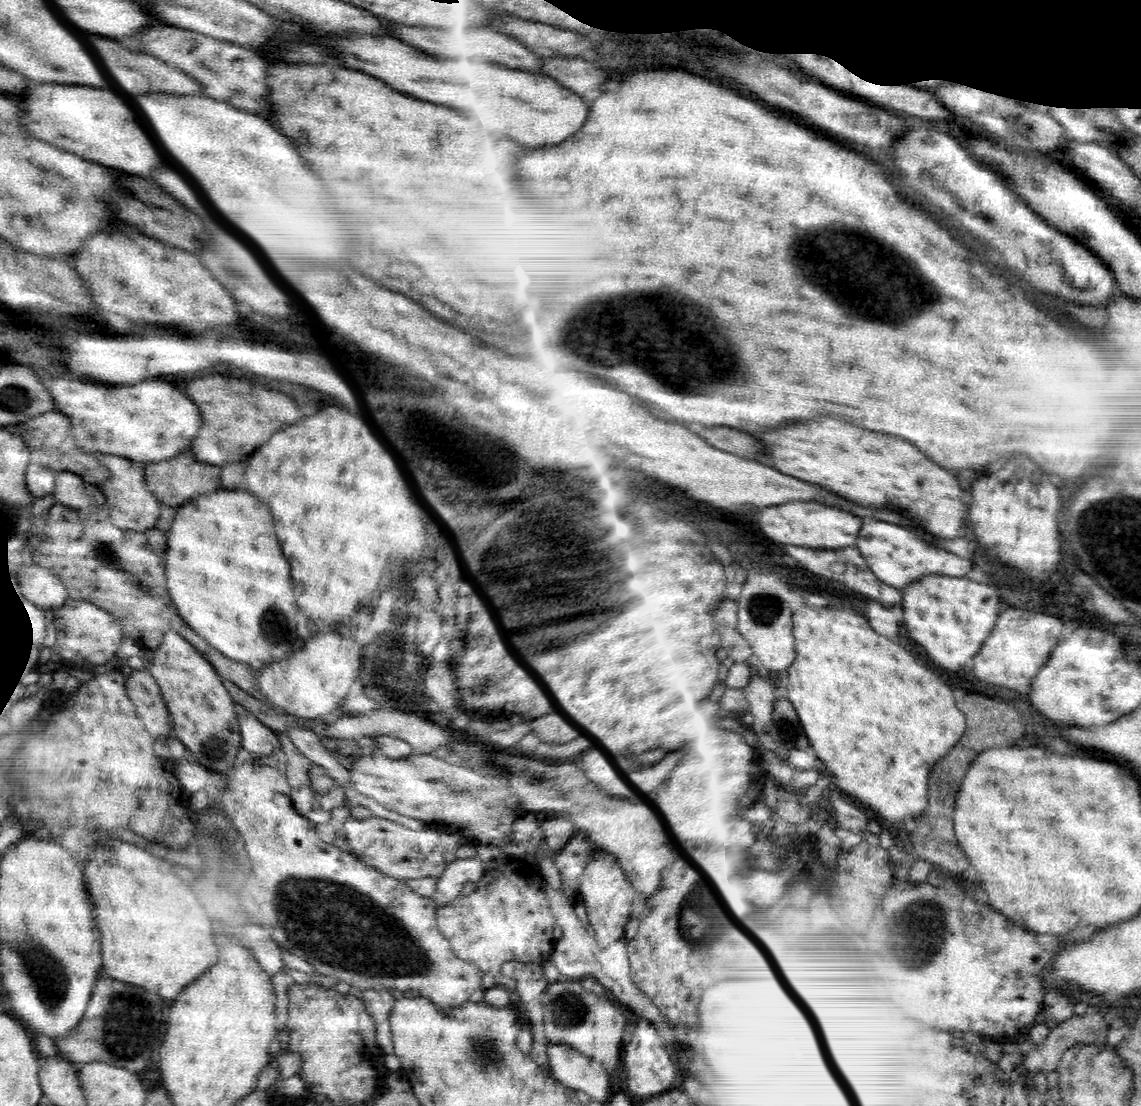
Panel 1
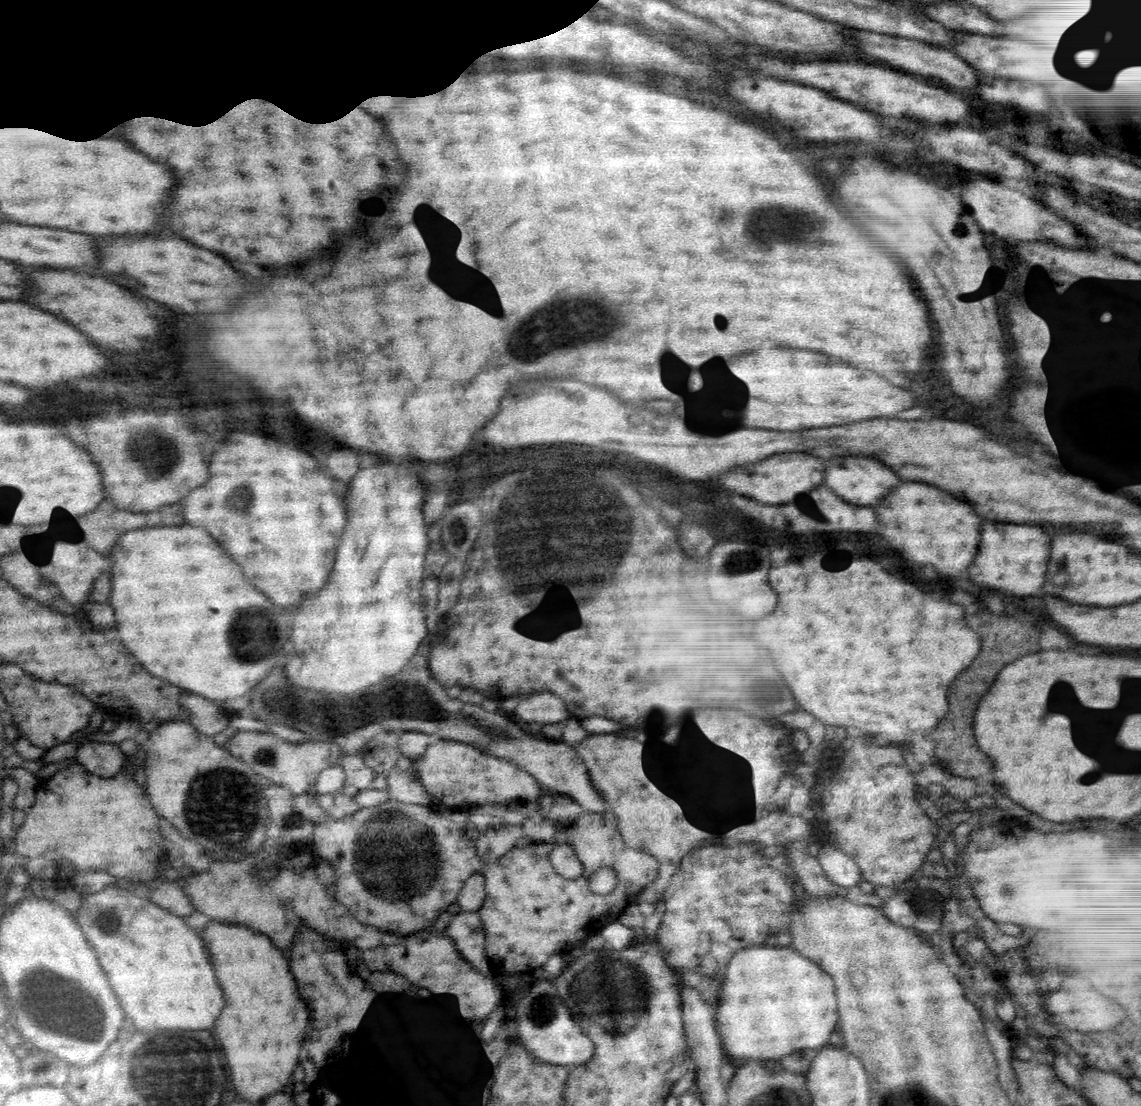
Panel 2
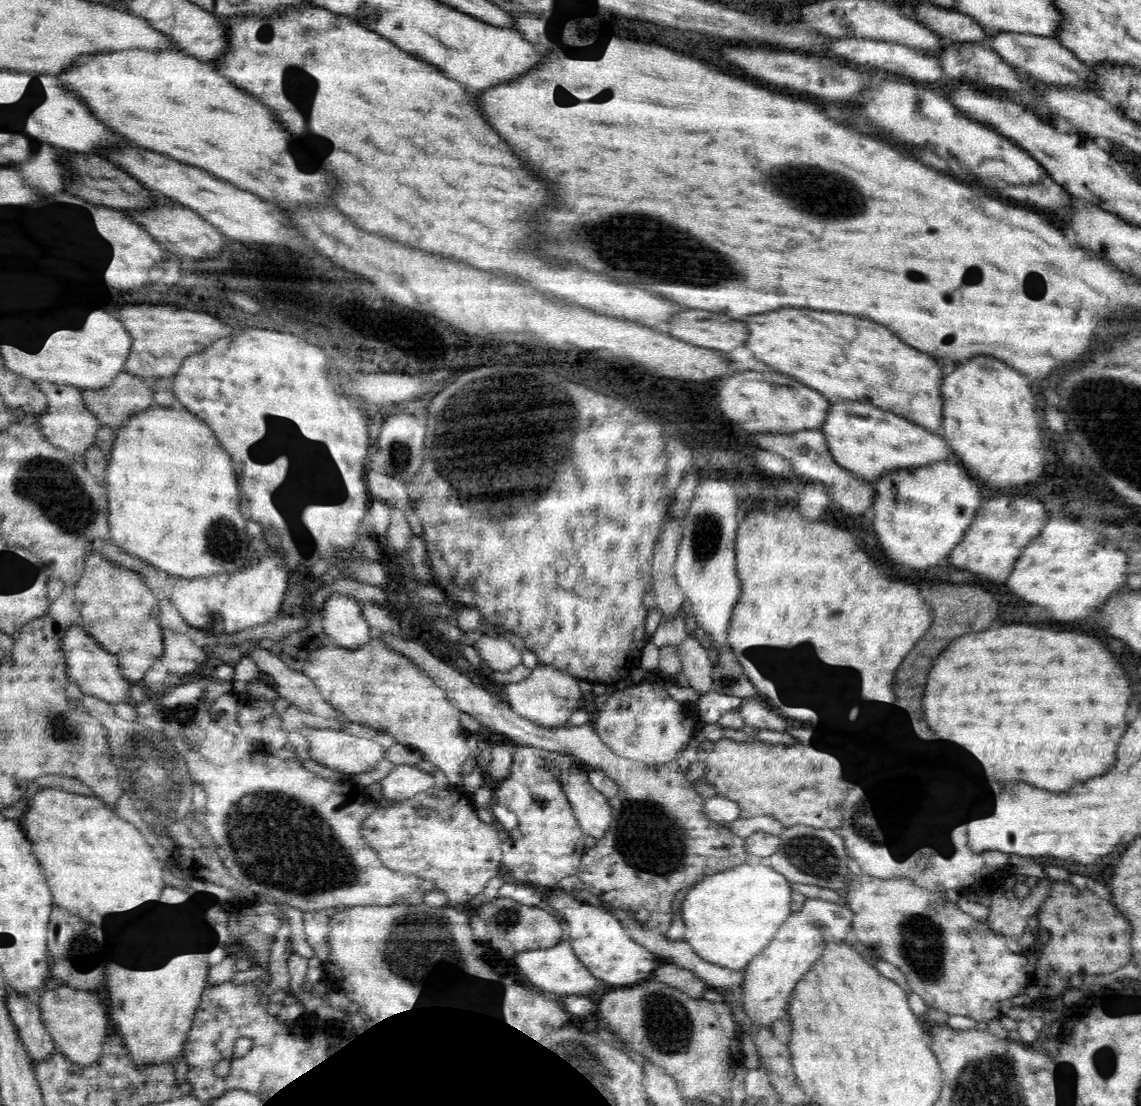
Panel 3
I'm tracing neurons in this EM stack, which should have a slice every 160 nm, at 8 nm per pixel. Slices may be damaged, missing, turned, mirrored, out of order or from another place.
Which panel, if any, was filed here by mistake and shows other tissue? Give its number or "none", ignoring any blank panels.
none

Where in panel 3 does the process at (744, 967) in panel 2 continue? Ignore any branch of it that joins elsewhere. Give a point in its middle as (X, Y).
(730, 917)

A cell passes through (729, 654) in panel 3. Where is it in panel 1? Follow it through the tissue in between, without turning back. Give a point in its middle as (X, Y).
(786, 727)

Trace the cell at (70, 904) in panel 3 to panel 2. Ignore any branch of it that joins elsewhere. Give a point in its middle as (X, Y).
(160, 969)

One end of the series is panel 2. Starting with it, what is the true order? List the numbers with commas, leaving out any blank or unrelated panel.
2, 1, 3

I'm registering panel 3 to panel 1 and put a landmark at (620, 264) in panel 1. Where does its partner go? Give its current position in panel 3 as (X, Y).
(556, 182)

